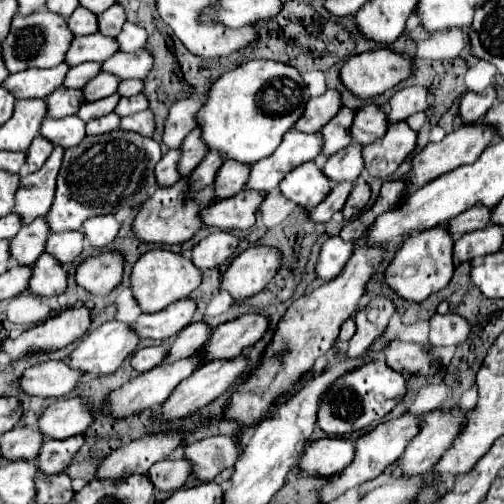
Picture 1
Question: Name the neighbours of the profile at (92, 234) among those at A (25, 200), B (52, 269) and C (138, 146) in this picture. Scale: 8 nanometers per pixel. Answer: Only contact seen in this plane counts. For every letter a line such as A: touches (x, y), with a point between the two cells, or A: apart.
A: apart
B: apart
C: touches (93, 216)

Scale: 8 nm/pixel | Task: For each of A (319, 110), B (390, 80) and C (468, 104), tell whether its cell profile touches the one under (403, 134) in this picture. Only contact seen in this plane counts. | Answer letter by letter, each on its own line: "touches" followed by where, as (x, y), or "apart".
A: apart
B: apart
C: apart

